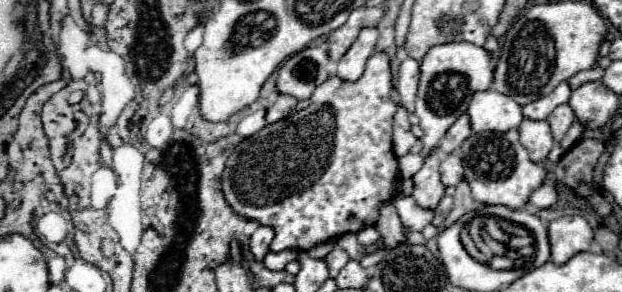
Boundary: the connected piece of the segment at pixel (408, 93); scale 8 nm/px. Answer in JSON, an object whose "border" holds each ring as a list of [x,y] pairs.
{"border":[[[405,58],[399,66],[399,78],[397,78],[397,92],[401,96],[401,106],[407,112],[415,110],[415,96],[417,96],[417,84],[419,84],[419,62],[413,58]]]}

